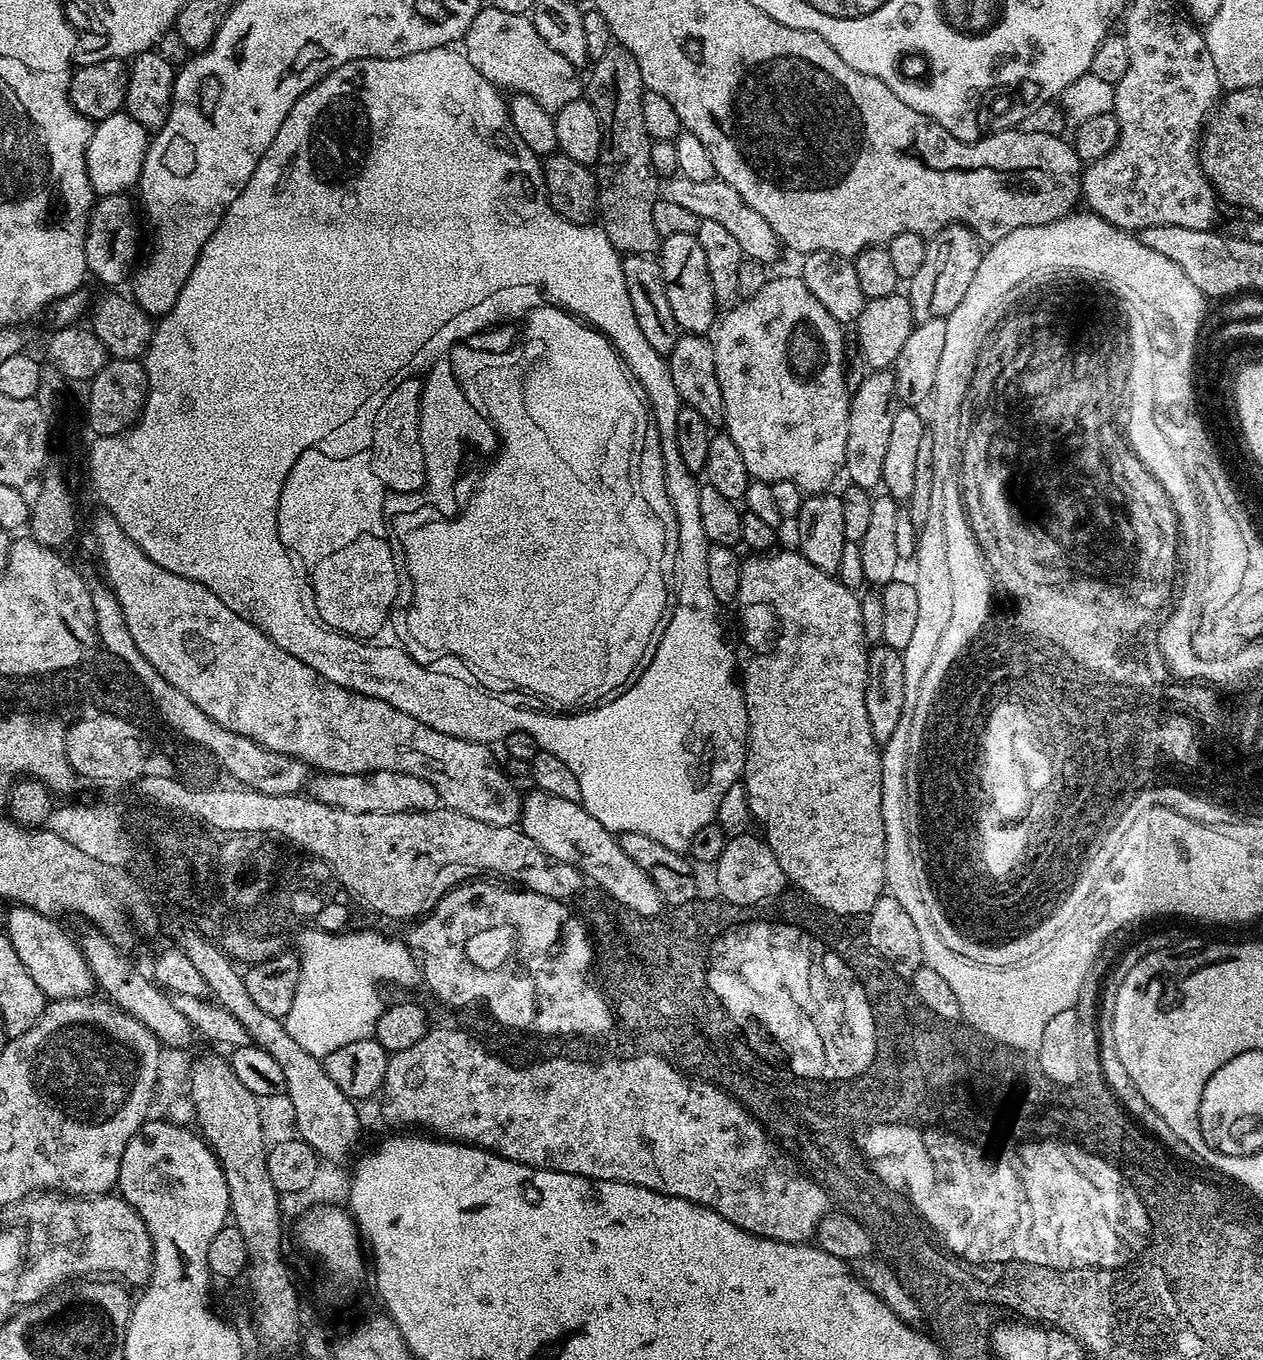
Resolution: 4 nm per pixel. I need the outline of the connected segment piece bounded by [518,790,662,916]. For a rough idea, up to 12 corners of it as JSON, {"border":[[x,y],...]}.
{"border":[[532,790],[518,827],[630,911],[659,916],[651,875],[583,804]]}

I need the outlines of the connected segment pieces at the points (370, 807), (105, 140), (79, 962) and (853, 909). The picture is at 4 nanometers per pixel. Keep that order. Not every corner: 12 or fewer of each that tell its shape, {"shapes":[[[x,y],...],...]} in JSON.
{"shapes":[[[400,771],[320,772],[312,799],[352,813],[428,812],[430,782]],[[123,110],[84,150],[97,197],[139,181],[149,132]],[[36,908],[6,935],[49,1001],[93,991],[79,943]],[[740,565],[742,783],[785,877],[884,892],[861,597]]]}

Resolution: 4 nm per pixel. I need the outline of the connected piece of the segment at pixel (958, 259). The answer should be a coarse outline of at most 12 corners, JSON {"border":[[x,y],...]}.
{"border":[[964,224],[926,242],[906,295],[920,323],[962,302],[983,256]]}

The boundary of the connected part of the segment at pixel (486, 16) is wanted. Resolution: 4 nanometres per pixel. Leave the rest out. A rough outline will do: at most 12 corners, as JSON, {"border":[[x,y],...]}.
{"border":[[481,7],[462,51],[482,78],[555,114],[577,65],[527,15]]}

